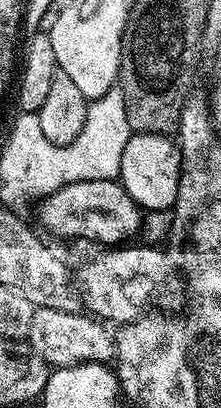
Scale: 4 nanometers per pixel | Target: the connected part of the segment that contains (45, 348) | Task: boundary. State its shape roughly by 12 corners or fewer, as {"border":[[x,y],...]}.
{"border":[[36,308],[26,341],[52,368],[108,364],[113,331],[84,312]]}

